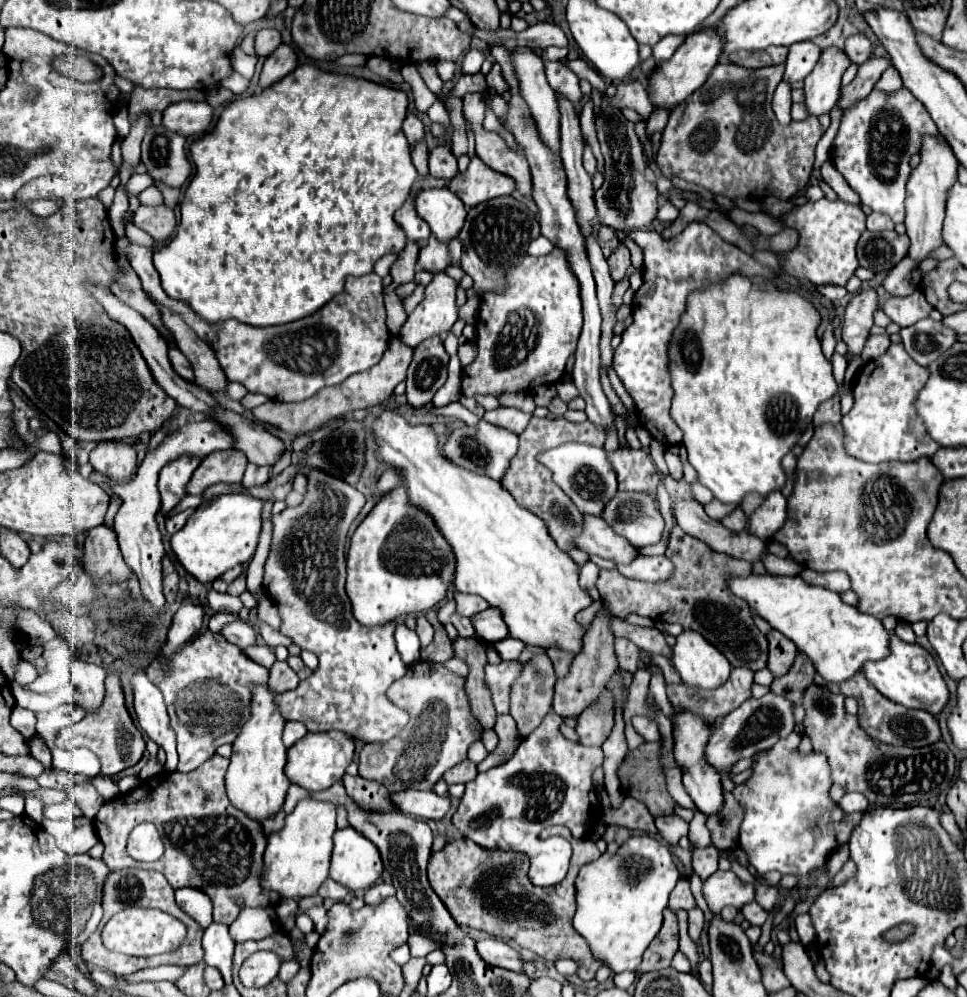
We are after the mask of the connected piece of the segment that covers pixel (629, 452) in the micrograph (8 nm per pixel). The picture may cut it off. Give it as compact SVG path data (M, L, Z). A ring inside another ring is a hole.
M619 447L617 451L609 451L607 459L617 473L621 491L655 493L659 475L651 457L643 449L635 451L631 447Z

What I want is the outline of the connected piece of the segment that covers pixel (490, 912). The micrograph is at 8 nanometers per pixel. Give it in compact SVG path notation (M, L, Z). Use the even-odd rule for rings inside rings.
M567 827L543 829L541 839L551 835L561 835L573 845L569 873L559 885L555 885L555 889L539 889L529 881L527 857L523 857L523 853L483 849L465 837L447 843L431 857L429 883L459 927L471 927L493 937L513 939L517 945L537 953L547 961L557 961L561 957L573 959L579 965L577 975L583 981L590 981L595 978L601 963L593 961L587 941L583 941L583 937L579 937L579 933L575 933L571 927L571 917L575 913L575 877L581 865L599 859L601 853L591 839L573 839ZM541 907L545 907L545 913L539 915Z

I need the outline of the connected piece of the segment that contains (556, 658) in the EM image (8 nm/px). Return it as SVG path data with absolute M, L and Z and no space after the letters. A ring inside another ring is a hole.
M555 647L549 649L547 655L551 657L551 661L553 661L553 665L555 665L557 677L565 677L565 675L567 675L567 669L569 669L569 665L571 665L571 661L573 661L573 655L571 655L571 653L565 653L565 651L559 651L559 649L555 649Z

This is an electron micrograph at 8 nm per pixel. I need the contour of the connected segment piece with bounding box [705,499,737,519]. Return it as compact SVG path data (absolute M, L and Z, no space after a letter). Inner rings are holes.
M713 499L711 503L705 505L705 511L713 517L713 519L723 519L725 515L729 515L737 505L723 505L719 499Z

